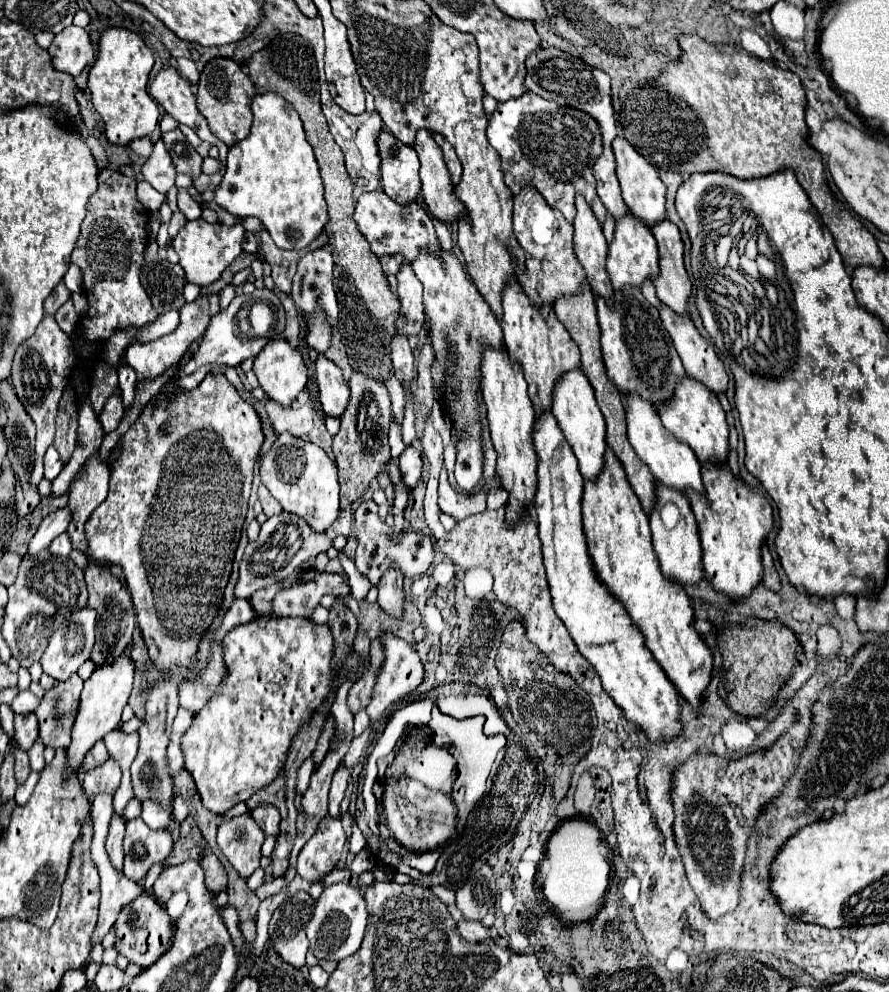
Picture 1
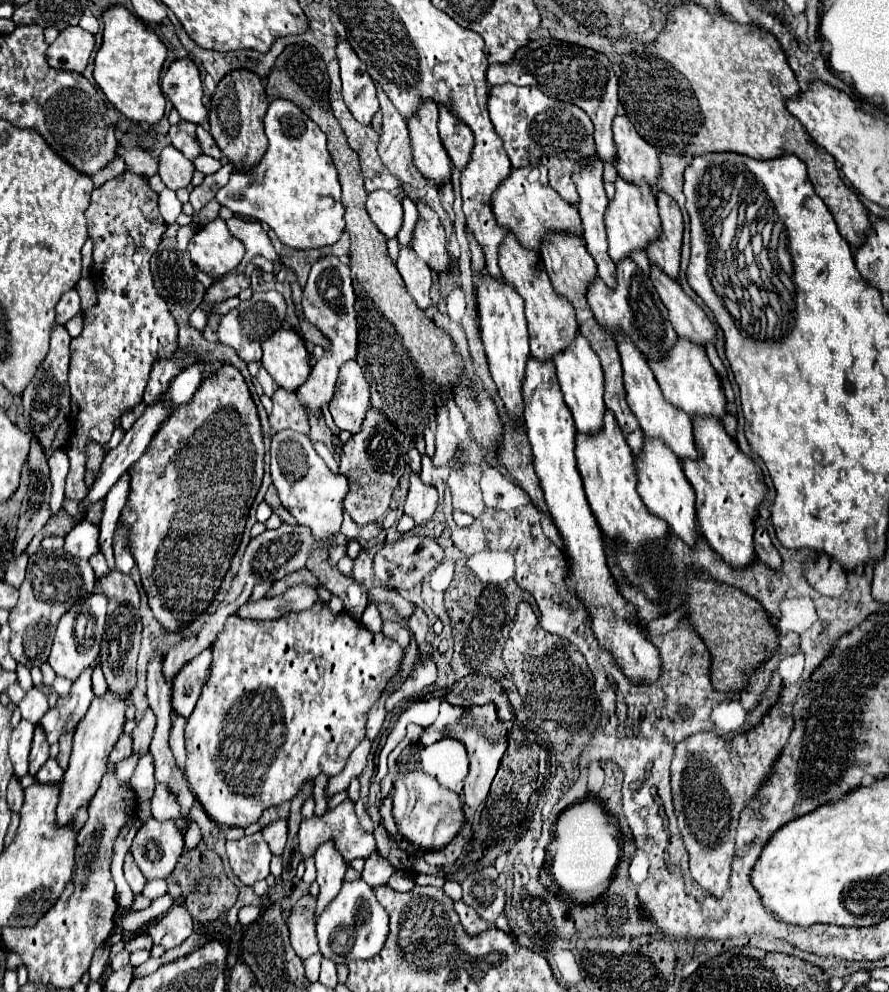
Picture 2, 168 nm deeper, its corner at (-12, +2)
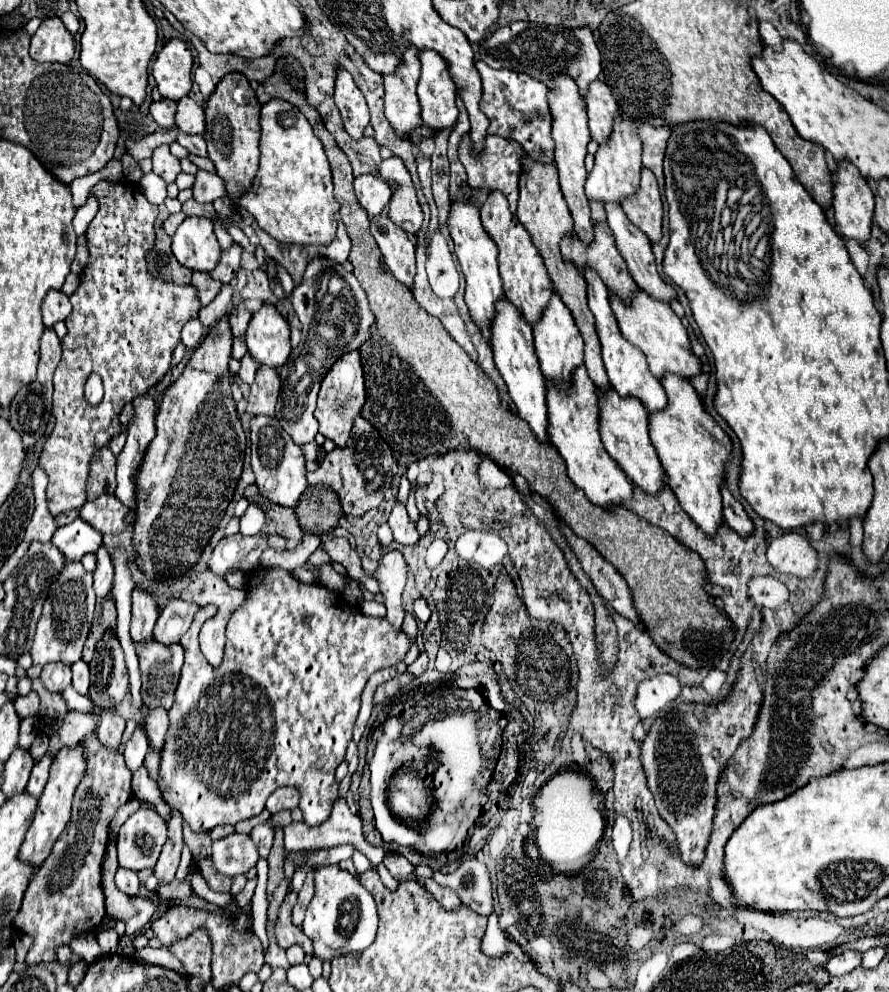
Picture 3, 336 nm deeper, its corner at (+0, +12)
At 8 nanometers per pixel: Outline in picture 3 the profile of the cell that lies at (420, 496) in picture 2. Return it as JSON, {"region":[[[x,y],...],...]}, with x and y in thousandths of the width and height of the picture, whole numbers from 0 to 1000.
{"region":[[[444,509],[438,521],[438,531],[442,535],[442,545],[451,547],[451,549],[467,549],[471,545],[471,537],[469,531],[462,527],[458,513],[453,509]]]}

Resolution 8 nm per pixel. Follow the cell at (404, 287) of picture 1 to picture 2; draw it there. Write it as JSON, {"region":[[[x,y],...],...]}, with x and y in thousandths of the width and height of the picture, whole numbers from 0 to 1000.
{"region":[[[451,249],[449,251],[449,261],[447,261],[447,271],[456,283],[456,289],[460,297],[467,301],[467,305],[478,314],[480,309],[487,307],[485,303],[485,287],[487,287],[487,273],[469,261],[467,253],[462,249]]]}

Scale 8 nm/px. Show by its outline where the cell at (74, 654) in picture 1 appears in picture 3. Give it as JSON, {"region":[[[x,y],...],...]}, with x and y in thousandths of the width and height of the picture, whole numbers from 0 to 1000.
{"region":[[[73,566],[71,576],[57,588],[46,624],[42,628],[42,636],[39,636],[37,650],[35,650],[37,670],[53,670],[62,666],[82,670],[84,666],[89,666],[93,650],[102,634],[105,620],[107,620],[105,580],[93,574],[91,566]]]}

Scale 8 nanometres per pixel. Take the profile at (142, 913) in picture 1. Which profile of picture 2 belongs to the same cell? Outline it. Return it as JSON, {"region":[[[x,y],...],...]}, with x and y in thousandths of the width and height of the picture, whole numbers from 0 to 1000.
{"region":[[[208,912],[192,914],[181,926],[165,932],[163,943],[172,947],[172,953],[195,957],[204,953],[217,941],[217,926]]]}

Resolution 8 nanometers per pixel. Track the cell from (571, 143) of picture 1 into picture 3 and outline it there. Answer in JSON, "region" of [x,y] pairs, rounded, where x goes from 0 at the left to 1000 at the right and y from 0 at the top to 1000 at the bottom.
{"region":[[[537,61],[537,72],[543,82],[541,110],[550,118],[550,136],[564,136],[568,140],[579,140],[586,148],[606,162],[622,162],[622,142],[620,142],[620,114],[615,110],[615,86],[593,78],[591,74],[579,74],[573,70],[552,70],[543,61]]]}

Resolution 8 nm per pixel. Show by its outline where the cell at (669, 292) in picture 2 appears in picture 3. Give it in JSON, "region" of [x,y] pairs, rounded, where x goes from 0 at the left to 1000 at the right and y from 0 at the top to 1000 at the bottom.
{"region":[[[681,205],[681,213],[683,213],[683,227],[685,227],[685,231],[687,231],[687,235],[690,235],[690,241],[692,241],[692,249],[696,251],[699,259],[703,261],[703,265],[705,265],[705,269],[708,269],[708,275],[710,275],[710,279],[714,281],[714,285],[717,285],[726,295],[730,295],[730,297],[737,299],[737,301],[744,301],[744,303],[750,303],[750,305],[753,305],[755,301],[759,301],[757,289],[753,289],[753,287],[741,279],[741,275],[739,275],[739,267],[737,267],[737,259],[735,259],[735,255],[732,255],[732,243],[730,243],[730,239],[723,237],[721,231],[708,223],[708,219],[701,215],[701,211],[699,211],[696,205]]]}

